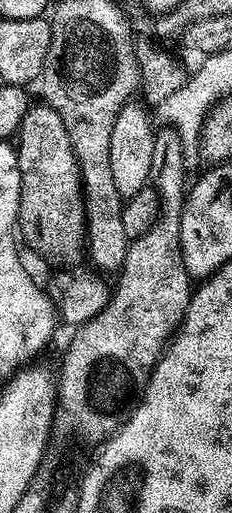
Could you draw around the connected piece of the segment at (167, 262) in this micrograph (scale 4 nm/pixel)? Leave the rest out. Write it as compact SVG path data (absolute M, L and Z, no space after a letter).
M171 126L160 127L155 132L155 147L162 150L157 160L157 189L161 197L162 211L151 229L128 243L127 256L117 276L119 285L114 285L110 302L105 306L105 310L101 310L101 314L89 318L72 331L75 333L61 356L67 361L67 368L61 364L57 368L57 386L60 388L103 388L103 392L107 392L107 400L111 400L111 412L115 412L115 420L121 421L122 425L127 423L127 419L143 403L143 395L151 383L151 371L155 369L169 341L183 323L193 291L193 277L185 270L179 233L185 199L181 138Z

